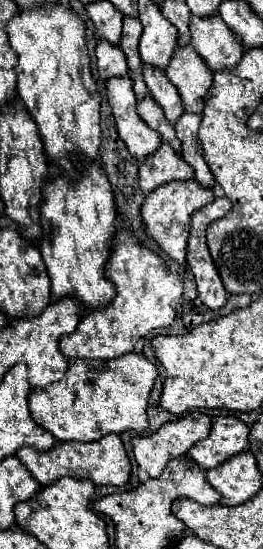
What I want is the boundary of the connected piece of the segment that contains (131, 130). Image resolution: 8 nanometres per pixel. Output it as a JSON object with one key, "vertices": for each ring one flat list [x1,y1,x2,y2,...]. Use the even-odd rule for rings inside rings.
{"vertices":[[130,78,108,80,106,90,116,120,118,136,128,146,130,154,138,162,144,162,150,154,160,148,160,136,158,132,150,132,150,128,146,128,146,124,142,124,140,116,136,114,136,98]]}

